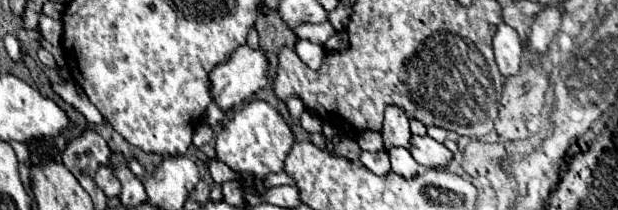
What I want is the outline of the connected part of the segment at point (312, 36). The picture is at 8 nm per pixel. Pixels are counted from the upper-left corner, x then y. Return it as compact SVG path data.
M327 19L325 23L315 25L315 29L303 29L303 27L297 27L297 29L295 29L295 35L297 35L299 39L307 39L307 41L317 43L317 45L325 45L327 39L333 37L335 33L337 33L337 31L335 31L335 27L331 25L329 19Z

